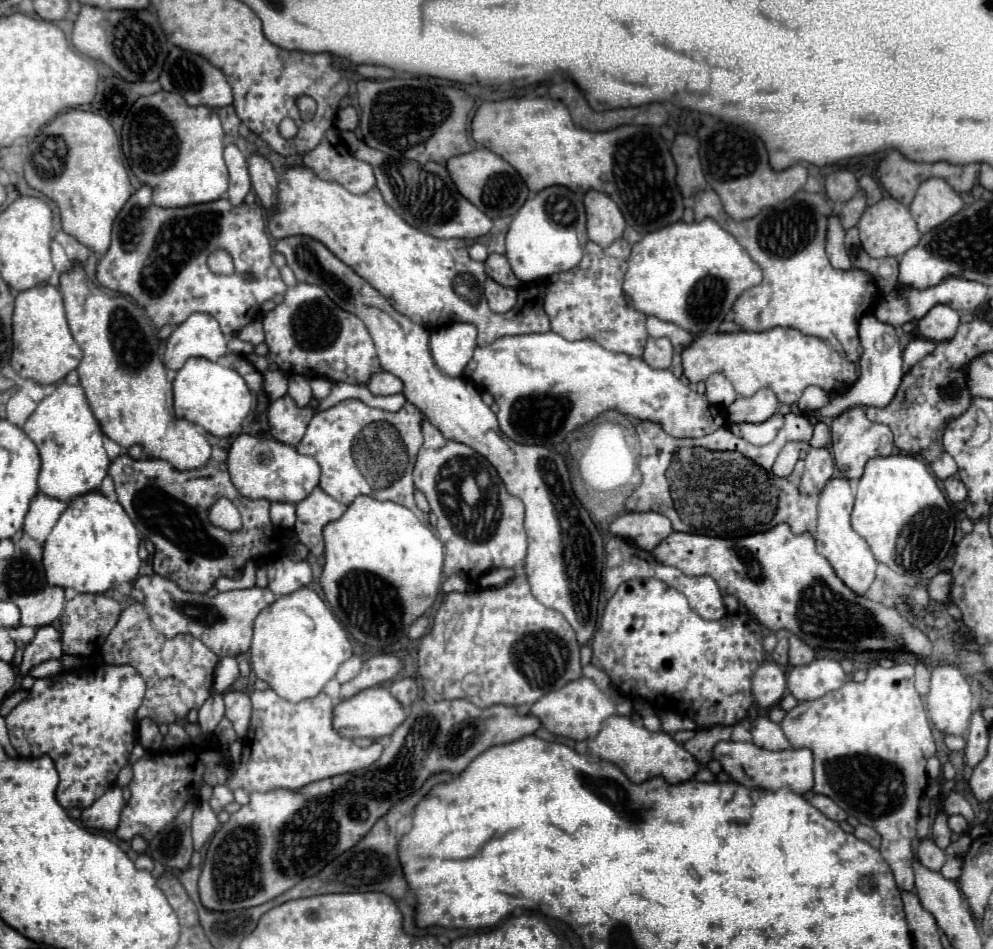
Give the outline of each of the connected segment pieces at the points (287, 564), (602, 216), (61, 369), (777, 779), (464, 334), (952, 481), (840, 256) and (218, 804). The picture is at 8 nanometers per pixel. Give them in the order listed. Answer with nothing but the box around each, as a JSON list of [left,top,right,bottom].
[[268,556,312,596],[584,190,626,246],[10,282,82,384],[714,742,814,794],[430,322,476,376],[944,478,968,502],[826,216,852,270],[210,784,232,814]]

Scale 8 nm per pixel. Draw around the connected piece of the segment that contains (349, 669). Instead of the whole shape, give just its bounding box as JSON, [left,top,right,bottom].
[336,656,362,684]

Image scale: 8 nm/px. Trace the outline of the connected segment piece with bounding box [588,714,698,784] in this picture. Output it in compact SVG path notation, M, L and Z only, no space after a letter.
M610 716L604 720L602 730L596 738L588 742L588 748L594 756L616 764L632 782L644 782L650 776L662 776L668 784L680 784L684 780L692 780L698 772L696 758L684 750L682 744L674 742L668 732L650 732L640 724L634 724L628 716Z

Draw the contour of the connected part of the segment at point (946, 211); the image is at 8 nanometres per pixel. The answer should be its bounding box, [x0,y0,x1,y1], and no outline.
[910,178,962,234]

